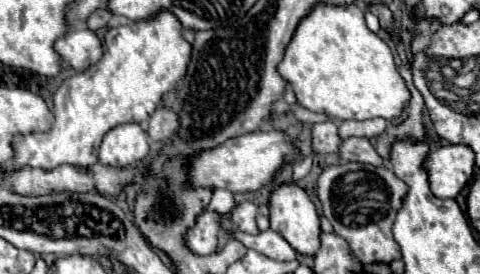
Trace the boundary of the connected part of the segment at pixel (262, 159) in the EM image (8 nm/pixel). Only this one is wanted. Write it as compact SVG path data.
M257 130L253 134L229 138L225 144L215 146L213 150L201 150L201 154L189 162L189 178L193 178L193 186L209 186L209 190L223 188L233 194L255 192L273 180L273 176L285 164L285 156L287 162L293 162L299 158L299 152L283 132Z

